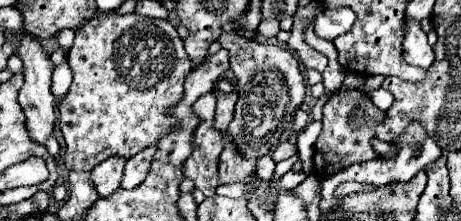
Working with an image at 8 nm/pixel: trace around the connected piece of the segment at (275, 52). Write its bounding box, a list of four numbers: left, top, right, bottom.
[217,32,305,158]

